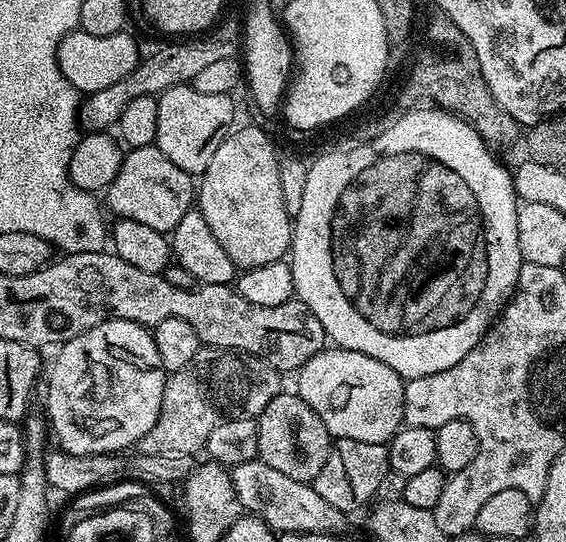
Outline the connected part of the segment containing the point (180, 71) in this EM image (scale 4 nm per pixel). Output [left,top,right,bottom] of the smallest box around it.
[79,39,235,133]

